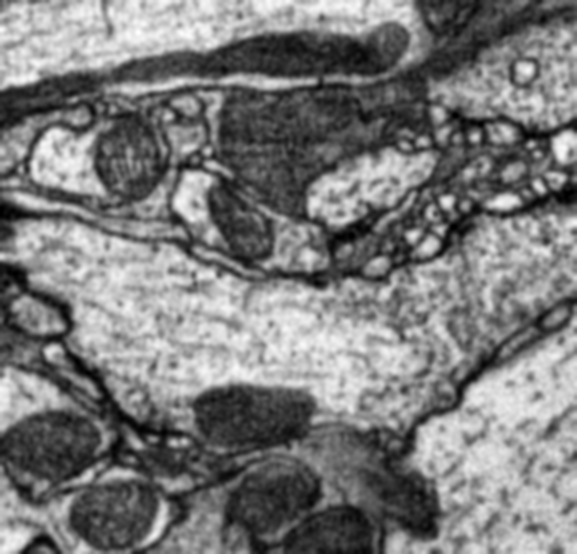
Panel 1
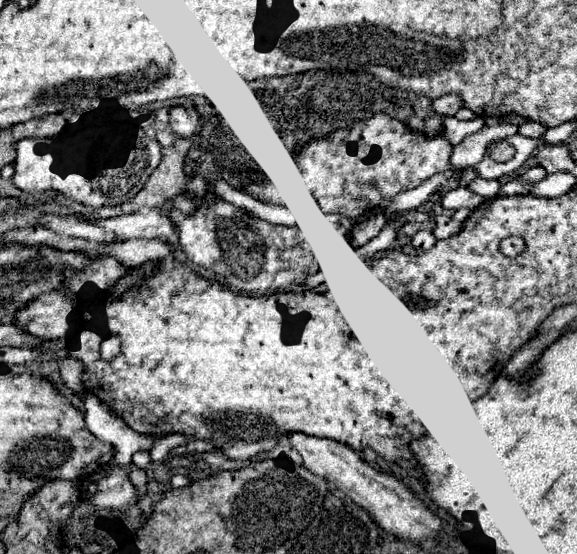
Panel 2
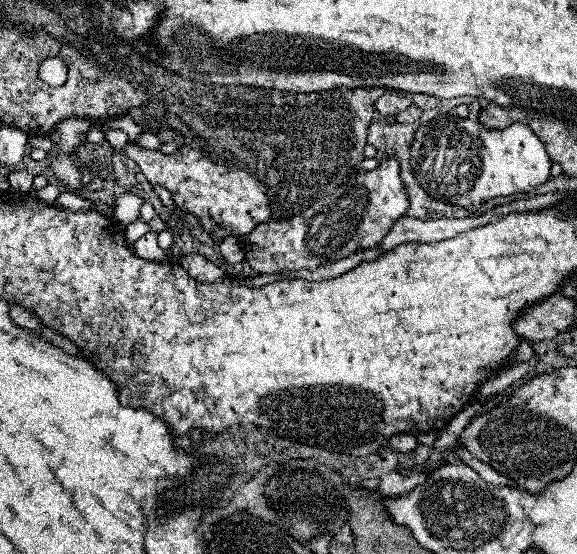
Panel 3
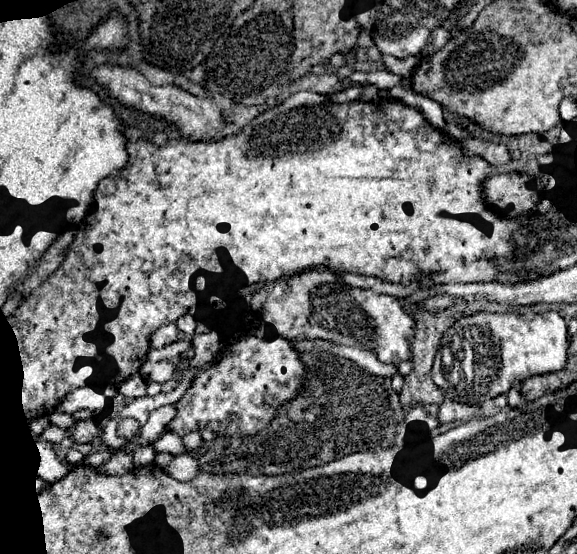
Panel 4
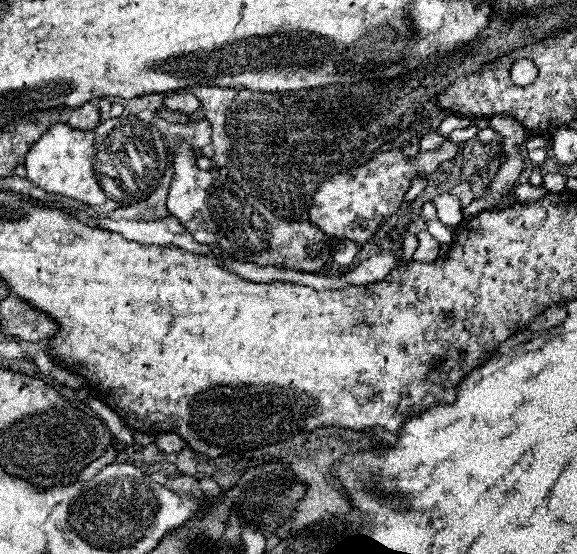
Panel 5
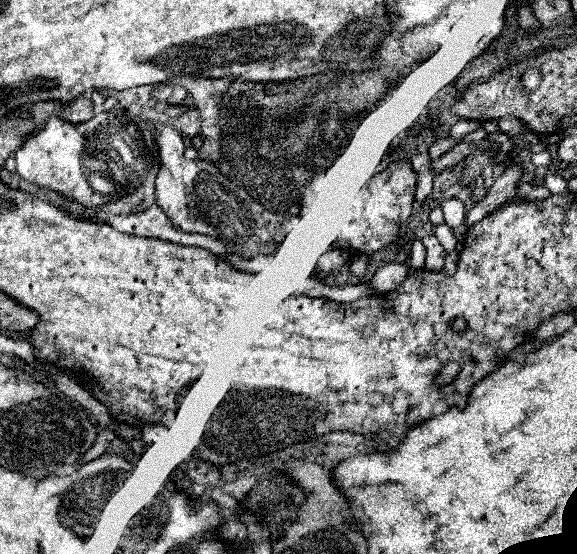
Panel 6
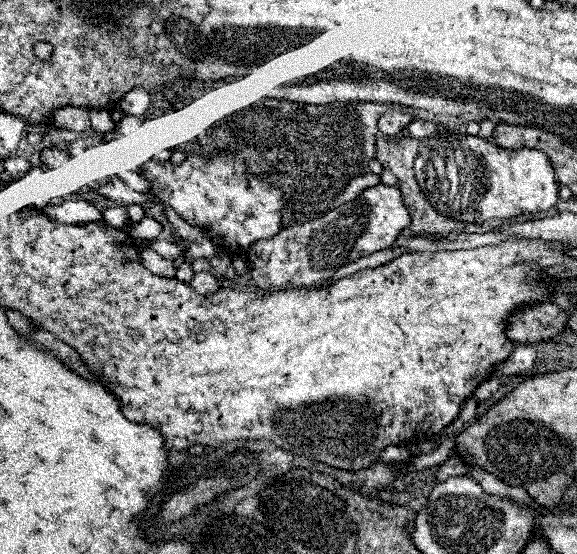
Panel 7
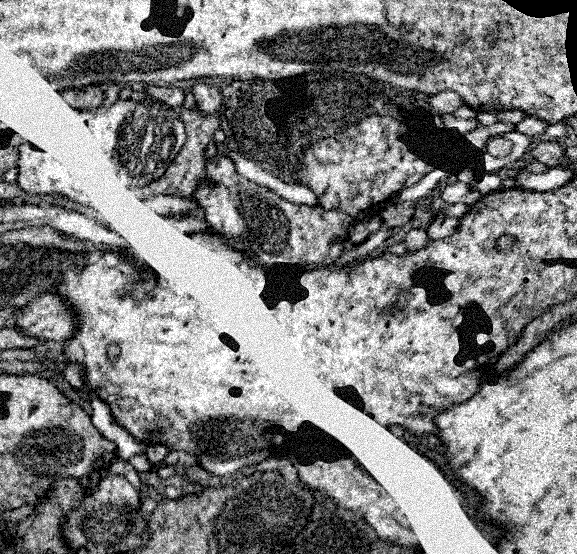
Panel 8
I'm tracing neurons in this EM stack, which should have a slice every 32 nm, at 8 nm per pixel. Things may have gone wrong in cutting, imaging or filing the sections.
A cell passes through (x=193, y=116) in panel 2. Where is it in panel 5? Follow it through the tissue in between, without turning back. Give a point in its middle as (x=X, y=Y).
(x=185, y=103)

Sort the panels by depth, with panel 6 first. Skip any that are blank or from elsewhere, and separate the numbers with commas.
6, 5, 3, 1, 7, 4, 8, 2

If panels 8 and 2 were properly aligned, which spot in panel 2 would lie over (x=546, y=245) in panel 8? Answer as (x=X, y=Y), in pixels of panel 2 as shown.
(x=551, y=249)

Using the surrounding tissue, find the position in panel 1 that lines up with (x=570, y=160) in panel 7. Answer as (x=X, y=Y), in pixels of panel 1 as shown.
(x=15, y=137)

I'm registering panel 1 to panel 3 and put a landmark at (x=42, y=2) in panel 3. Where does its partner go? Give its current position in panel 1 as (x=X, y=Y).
(x=534, y=2)

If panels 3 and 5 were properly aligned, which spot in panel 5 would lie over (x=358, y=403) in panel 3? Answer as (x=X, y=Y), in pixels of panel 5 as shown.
(x=218, y=403)

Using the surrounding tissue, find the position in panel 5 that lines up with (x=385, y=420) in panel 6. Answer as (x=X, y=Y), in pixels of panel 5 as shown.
(x=375, y=413)

